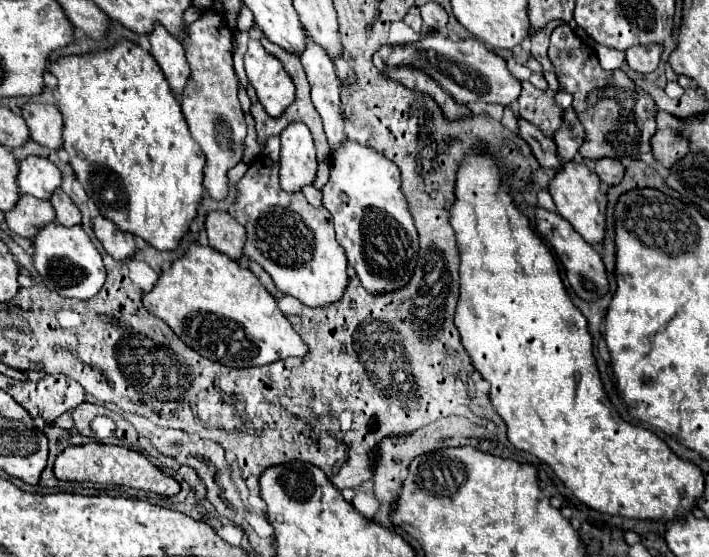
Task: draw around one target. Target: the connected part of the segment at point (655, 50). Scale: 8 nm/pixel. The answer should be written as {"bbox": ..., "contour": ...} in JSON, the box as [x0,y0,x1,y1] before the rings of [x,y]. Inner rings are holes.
{"bbox":[627,44,663,74],"contour":[[[649,44],[649,46],[633,46],[627,52],[627,64],[633,72],[637,74],[649,74],[659,66],[663,48],[657,44]]]}

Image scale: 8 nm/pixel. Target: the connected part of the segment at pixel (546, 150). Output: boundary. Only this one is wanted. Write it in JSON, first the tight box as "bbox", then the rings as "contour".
{"bbox":[519,118,561,170],"contour":[[[519,118],[519,132],[521,132],[521,138],[531,146],[535,158],[539,160],[539,164],[543,168],[549,168],[549,170],[561,168],[561,162],[557,156],[557,146],[555,146],[553,138],[547,138],[537,126],[533,126],[531,122],[521,120],[521,118]]]}

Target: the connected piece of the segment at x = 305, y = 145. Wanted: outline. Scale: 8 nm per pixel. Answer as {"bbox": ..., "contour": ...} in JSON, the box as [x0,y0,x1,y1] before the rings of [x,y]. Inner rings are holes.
{"bbox":[281,122,315,192],"contour":[[[293,122],[281,132],[281,188],[285,192],[301,192],[303,186],[315,182],[315,172],[313,136],[305,124]]]}

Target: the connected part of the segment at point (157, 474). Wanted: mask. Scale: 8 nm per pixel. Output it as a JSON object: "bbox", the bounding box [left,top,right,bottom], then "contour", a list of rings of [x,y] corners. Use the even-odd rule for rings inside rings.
{"bbox":[55,444,181,496],"contour":[[[85,444],[85,446],[69,446],[65,448],[55,460],[55,476],[59,480],[73,480],[73,482],[99,482],[99,484],[123,484],[137,490],[155,492],[161,496],[175,496],[179,494],[181,486],[173,476],[163,474],[145,454],[121,448],[121,446],[107,446],[107,444]]]}

